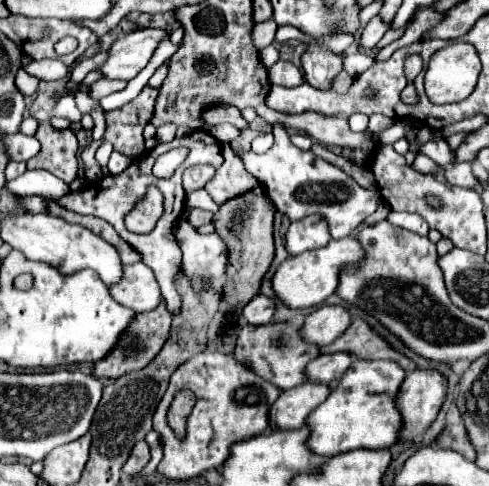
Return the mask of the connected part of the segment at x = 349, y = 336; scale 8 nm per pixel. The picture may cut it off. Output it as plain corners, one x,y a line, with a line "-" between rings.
354,318
352,324
346,328
346,332
342,332
332,344
320,348
320,352
342,352
342,350
362,360
394,360
406,372
414,370
414,362
392,350
362,318

